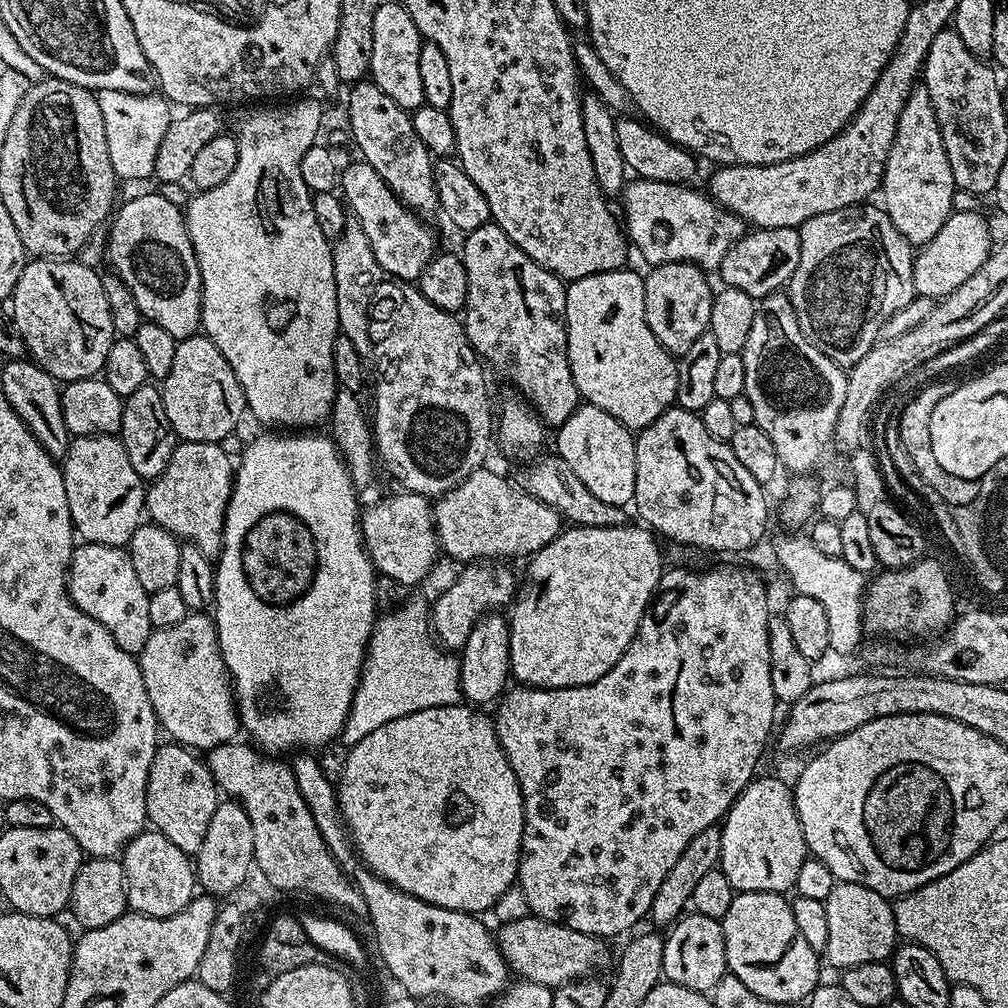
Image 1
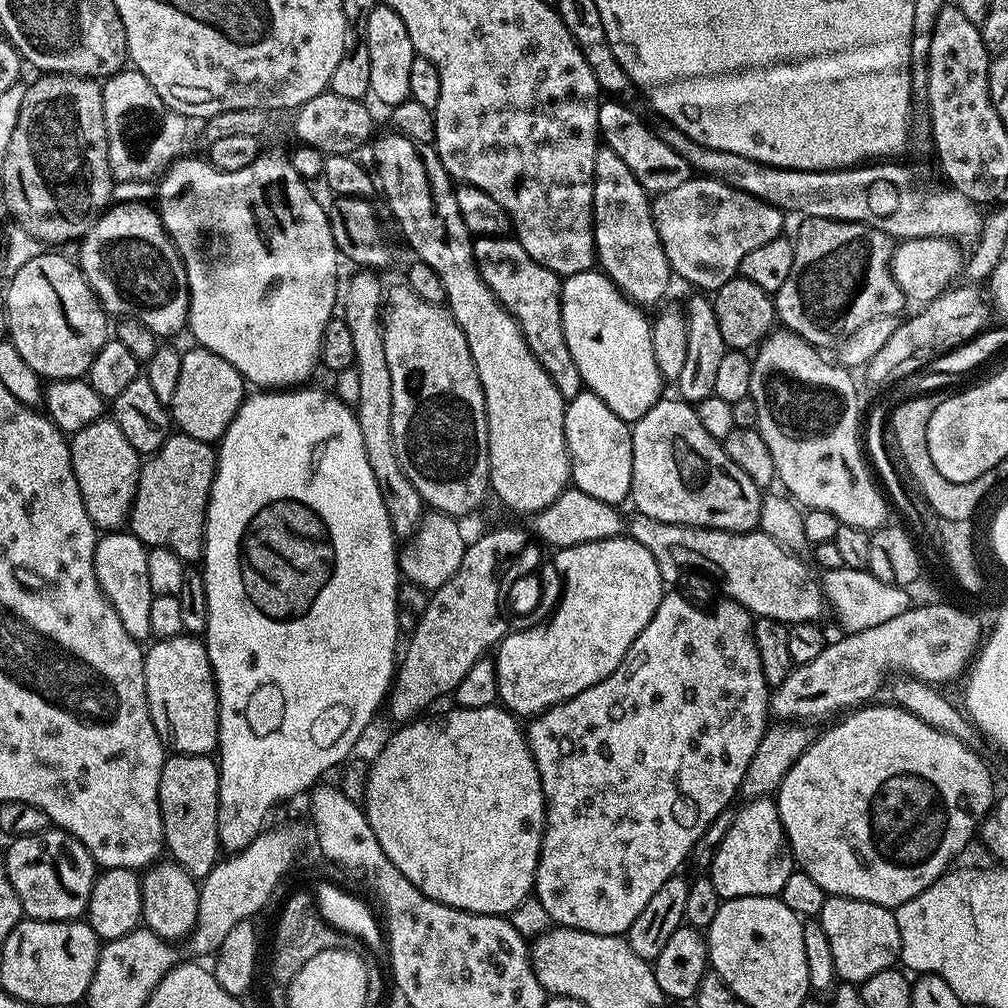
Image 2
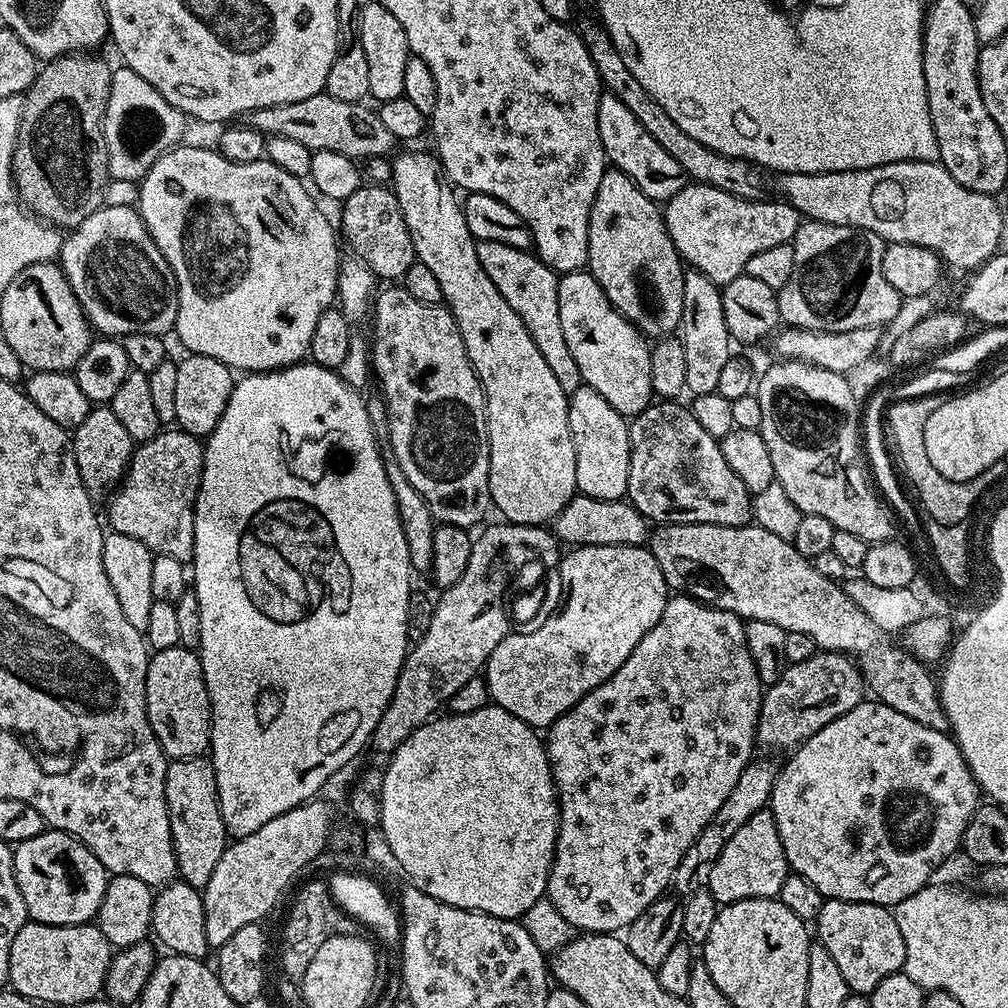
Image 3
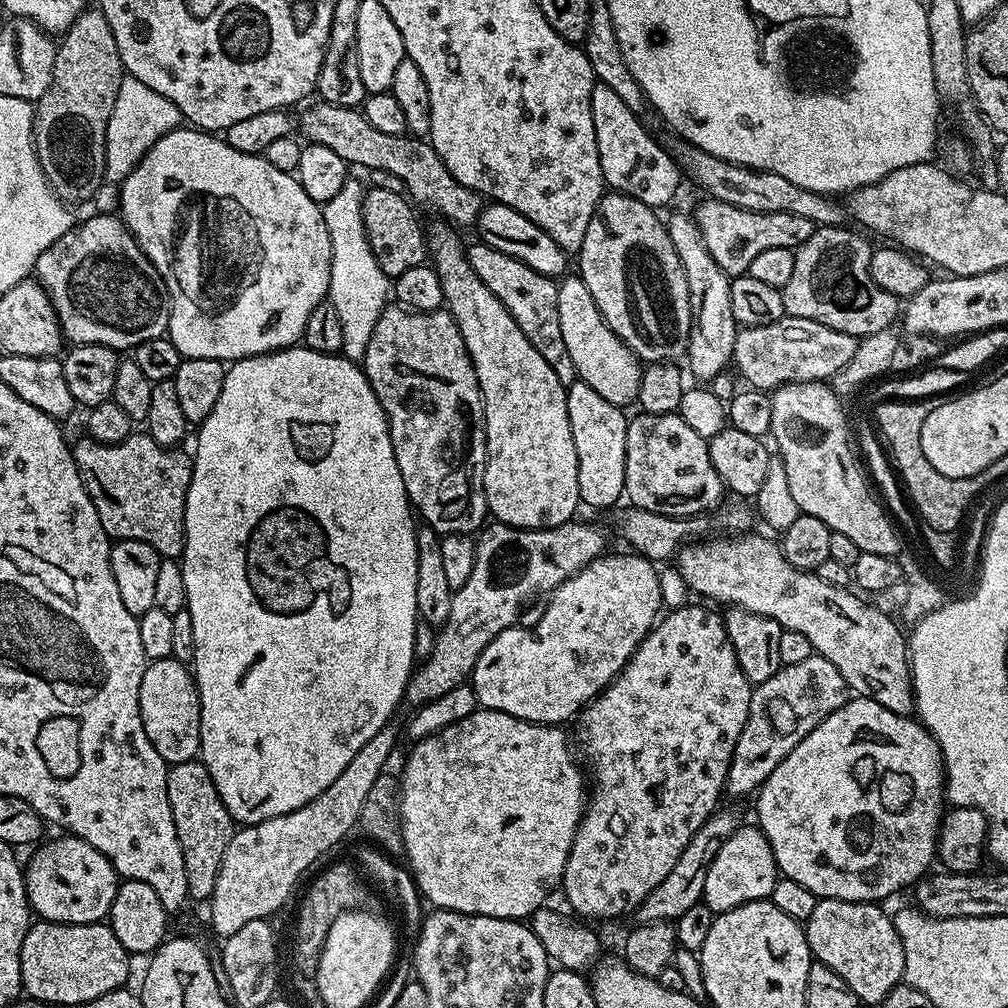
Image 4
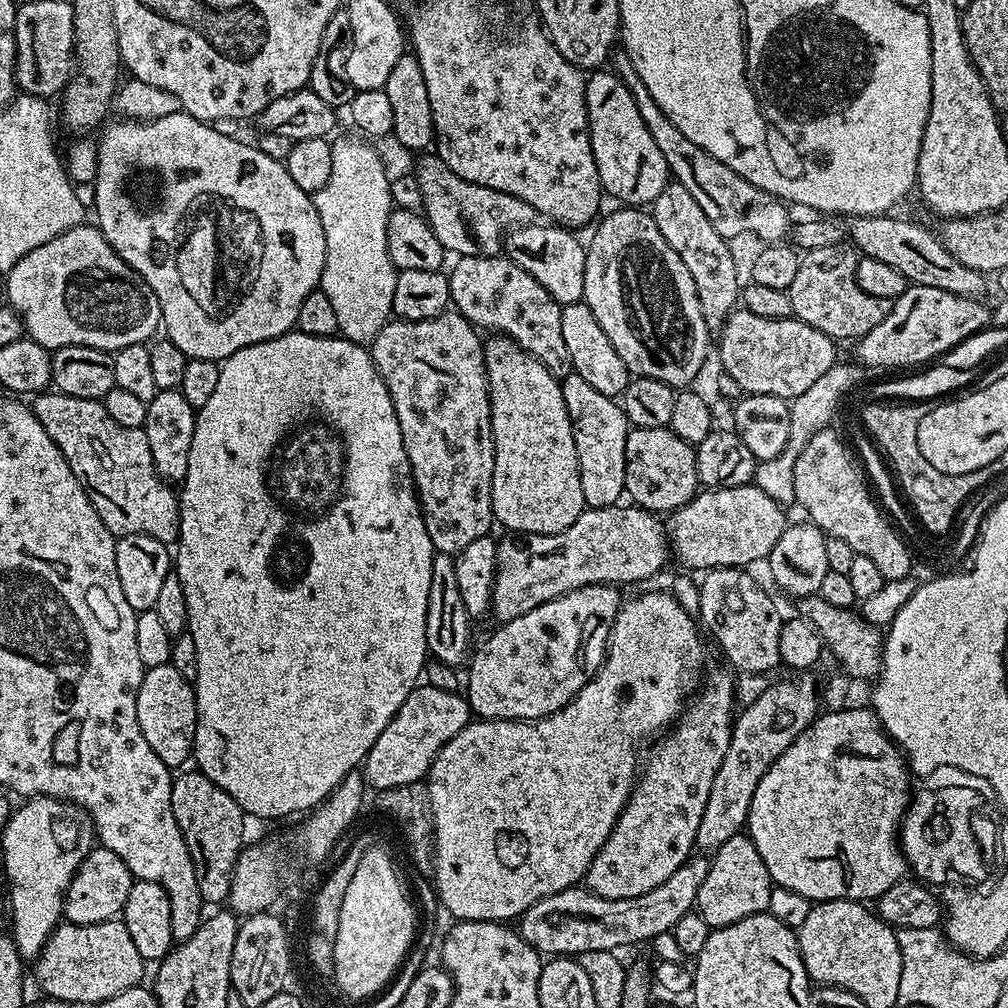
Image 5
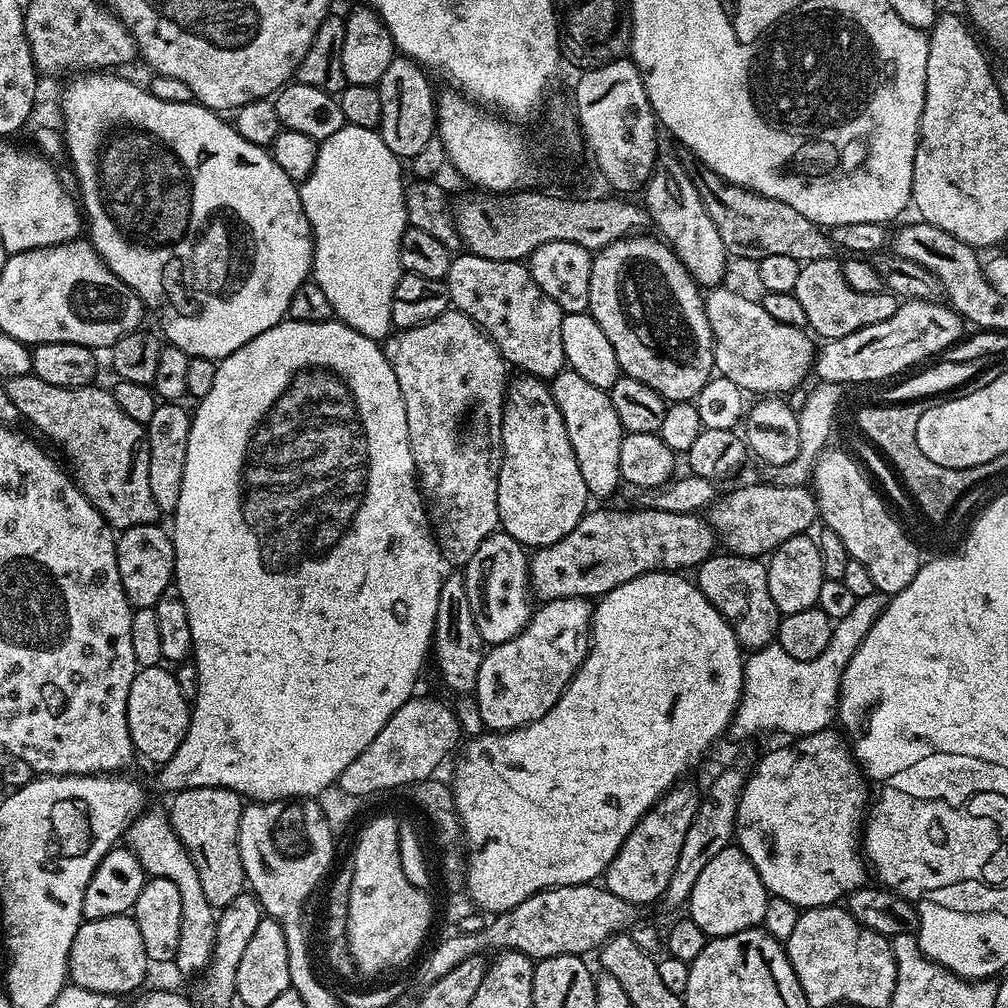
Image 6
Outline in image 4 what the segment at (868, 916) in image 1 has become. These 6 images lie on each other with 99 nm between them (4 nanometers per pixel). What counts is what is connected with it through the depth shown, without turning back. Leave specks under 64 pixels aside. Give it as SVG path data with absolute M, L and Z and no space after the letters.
M817 899L814 914L806 922L804 933L808 939L808 948L812 951L815 963L825 964L854 994L859 998L861 1005L879 1006L890 994L895 984L904 980L904 951L902 942L898 938L898 930L892 925L892 916L884 913L879 903L861 902L858 900L825 900Z

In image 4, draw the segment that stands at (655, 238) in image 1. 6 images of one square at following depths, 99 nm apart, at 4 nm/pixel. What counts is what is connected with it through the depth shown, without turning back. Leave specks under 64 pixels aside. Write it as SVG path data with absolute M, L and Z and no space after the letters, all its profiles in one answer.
M704 198L697 206L694 223L706 250L710 250L710 258L714 258L714 262L718 262L718 266L722 266L730 278L745 275L750 262L754 262L754 258L766 250L799 248L818 227L813 220L801 218L799 214L758 214L754 210L742 210L738 206L730 206L711 198Z

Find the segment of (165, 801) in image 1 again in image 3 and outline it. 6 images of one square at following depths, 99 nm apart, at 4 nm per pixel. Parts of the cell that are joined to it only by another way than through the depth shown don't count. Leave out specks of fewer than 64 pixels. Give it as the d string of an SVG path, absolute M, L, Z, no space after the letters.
M187 756L184 760L172 760L166 770L164 789L179 879L203 890L206 882L210 882L210 874L214 874L214 866L218 866L218 858L222 858L230 843L228 831L222 822L216 775L211 759Z

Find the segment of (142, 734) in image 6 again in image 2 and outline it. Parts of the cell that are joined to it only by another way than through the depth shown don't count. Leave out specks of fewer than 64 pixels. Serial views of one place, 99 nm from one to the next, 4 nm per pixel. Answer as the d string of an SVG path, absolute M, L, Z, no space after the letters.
M181 634L169 640L156 640L144 657L144 690L148 699L148 713L156 733L173 753L182 756L207 756L217 751L220 743L220 697L216 694L216 678L203 639Z

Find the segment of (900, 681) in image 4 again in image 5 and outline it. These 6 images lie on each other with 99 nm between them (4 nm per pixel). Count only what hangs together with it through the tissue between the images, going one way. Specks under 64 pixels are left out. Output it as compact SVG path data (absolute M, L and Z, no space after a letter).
M819 594L811 595L799 601L799 615L804 616L818 630L818 634L824 640L825 649L840 659L840 664L845 673L853 681L875 681L880 675L880 662L884 659L884 636L881 629L872 625L869 621L853 611L852 608L839 608L830 606Z

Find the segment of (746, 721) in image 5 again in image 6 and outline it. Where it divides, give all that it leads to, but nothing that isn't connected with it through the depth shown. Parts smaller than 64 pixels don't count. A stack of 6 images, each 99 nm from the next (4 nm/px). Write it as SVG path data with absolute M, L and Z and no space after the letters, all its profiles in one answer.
M728 768L720 772L712 780L708 793L703 793L698 810L694 814L694 822L690 822L690 830L686 830L686 842L682 842L682 850L678 854L678 866L668 883L662 897L663 903L672 908L683 909L694 890L694 882L698 882L698 874L724 848L733 843L736 834L736 811L740 795L744 789L745 773L736 768Z

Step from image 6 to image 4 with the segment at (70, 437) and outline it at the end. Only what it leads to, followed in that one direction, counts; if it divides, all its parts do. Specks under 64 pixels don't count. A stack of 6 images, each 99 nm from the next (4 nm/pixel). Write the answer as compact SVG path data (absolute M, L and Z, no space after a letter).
M133 431L132 435L117 444L101 444L91 438L83 438L71 445L72 457L80 471L82 482L98 510L102 530L113 541L137 540L146 542L162 558L180 558L184 555L184 511L186 494L190 490L192 462L189 453L176 448L163 448L154 438L143 431Z

